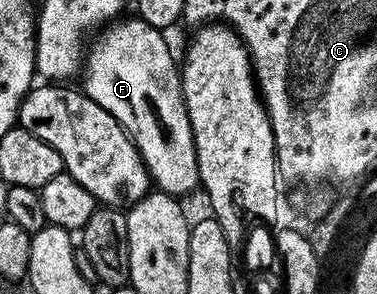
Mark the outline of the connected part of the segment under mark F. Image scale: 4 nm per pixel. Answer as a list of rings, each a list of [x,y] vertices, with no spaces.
[[[137,18],[121,20],[103,27],[93,37],[94,45],[91,48],[89,45],[84,56],[86,77],[83,78],[81,87],[86,95],[92,98],[92,102],[108,110],[108,114],[112,114],[112,118],[120,122],[120,126],[142,155],[142,160],[150,172],[151,181],[161,191],[168,192],[175,198],[182,198],[185,192],[192,191],[194,187],[197,189],[200,183],[192,126],[189,125],[185,98],[182,96],[179,69],[176,66],[174,69],[174,56],[170,53],[165,38],[162,37],[165,35],[159,29],[148,26],[148,22]]]

